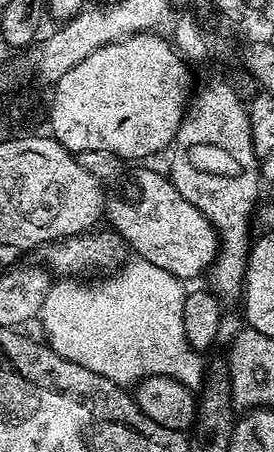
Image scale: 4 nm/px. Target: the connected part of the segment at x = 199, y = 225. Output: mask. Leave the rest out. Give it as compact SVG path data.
M146 166L135 167L138 169L121 181L122 196L111 195L107 199L105 219L110 219L109 227L122 237L137 259L152 262L152 266L160 266L160 270L168 270L168 274L189 282L193 276L201 272L203 275L214 263L218 254L218 231L176 190L169 175L162 173L161 176L142 167Z

